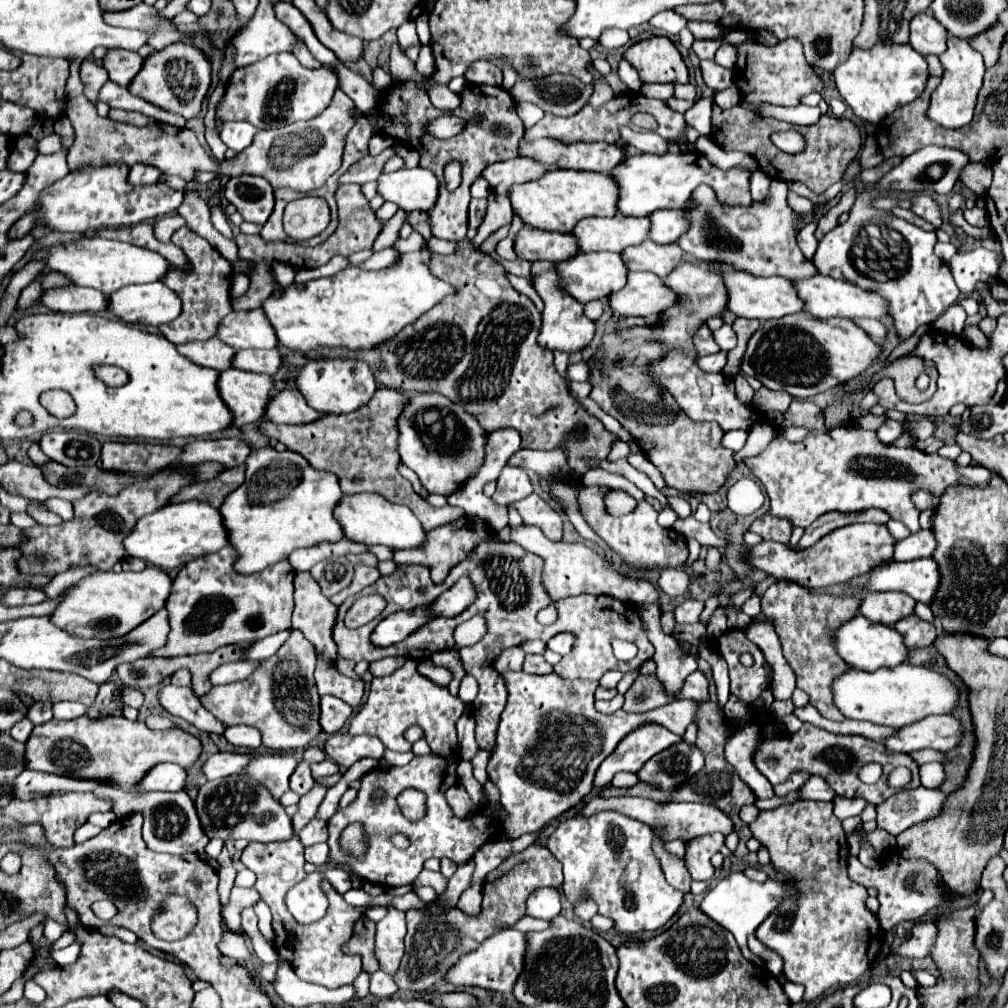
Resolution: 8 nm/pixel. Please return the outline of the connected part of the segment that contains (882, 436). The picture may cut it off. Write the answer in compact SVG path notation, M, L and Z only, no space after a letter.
M887 418L885 424L881 424L881 426L875 430L875 434L879 436L879 440L883 440L883 444L889 444L889 442L893 442L895 438L899 438L901 426L899 426L899 422Z

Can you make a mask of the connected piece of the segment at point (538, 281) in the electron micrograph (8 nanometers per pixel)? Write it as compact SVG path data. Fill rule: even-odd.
M533 262L531 264L531 276L533 276L533 286L539 292L539 296L545 302L543 310L543 326L539 332L539 346L547 348L551 352L565 352L565 354L575 354L583 352L593 336L595 336L595 324L587 320L583 314L583 304L571 298L569 294L561 292L559 288L559 274L555 272L555 264L551 262Z

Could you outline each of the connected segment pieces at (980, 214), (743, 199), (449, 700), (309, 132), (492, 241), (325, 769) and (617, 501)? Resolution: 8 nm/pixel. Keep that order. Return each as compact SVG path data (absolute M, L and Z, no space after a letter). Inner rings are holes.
M971 208L971 210L965 210L965 220L971 224L971 226L989 226L989 220L987 220L987 212L983 208Z
M687 152L687 154L637 154L637 156L629 156L627 160L623 160L623 164L617 164L611 170L611 178L619 184L619 214L623 216L649 216L655 210L661 208L683 208L687 206L687 200L691 198L691 192L701 184L709 184L715 192L717 198L725 204L751 204L751 194L749 194L749 172L747 170L719 170L717 166L713 166L703 154L699 152Z
M407 660L389 676L373 678L371 692L361 710L353 716L353 734L371 734L381 738L385 748L395 752L411 752L411 742L405 740L409 726L419 726L425 732L427 742L436 746L436 754L451 757L457 752L456 722L469 708L467 702L452 696L446 686L433 684L425 676L419 676L415 660Z
M337 88L331 104L319 116L305 122L295 122L279 130L259 130L249 148L239 152L233 160L225 160L219 164L219 174L255 174L265 178L275 190L291 188L303 194L321 188L325 180L341 166L345 136L353 128L353 108L353 100L341 88Z
M503 226L503 228L499 228L497 232L493 232L481 246L479 246L479 252L483 252L483 254L491 254L491 252L495 252L495 246L497 246L497 242L499 240L503 240L503 238L507 238L507 234L509 234L509 226Z
M325 758L323 762L315 762L315 764L311 764L311 772L313 772L315 778L317 778L317 776L331 776L331 774L339 772L339 768L337 768L337 764L335 764L333 760Z
M611 490L611 492L607 494L607 510L609 510L609 514L613 514L613 516L621 516L621 514L631 512L631 510L635 508L635 504L637 504L637 502L635 502L629 494L625 494L625 492Z

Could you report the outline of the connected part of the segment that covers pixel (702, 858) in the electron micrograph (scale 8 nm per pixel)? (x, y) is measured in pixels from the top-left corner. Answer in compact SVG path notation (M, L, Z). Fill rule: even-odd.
M707 834L687 842L685 864L693 880L711 880L715 868L711 864L711 856L721 850L725 836L723 834Z

